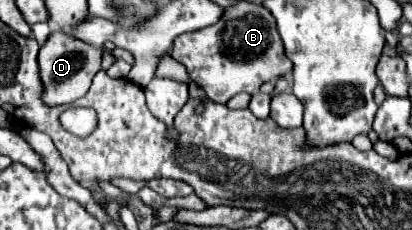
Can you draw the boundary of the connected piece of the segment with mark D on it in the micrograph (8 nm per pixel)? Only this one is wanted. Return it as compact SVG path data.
M55 31L49 35L49 39L39 49L37 63L39 63L39 77L41 77L41 83L45 89L41 93L41 101L47 107L49 105L51 107L69 105L69 103L77 101L79 97L83 97L83 93L87 93L87 89L91 87L91 79L101 67L101 49L93 47L89 43L83 43L67 33Z

